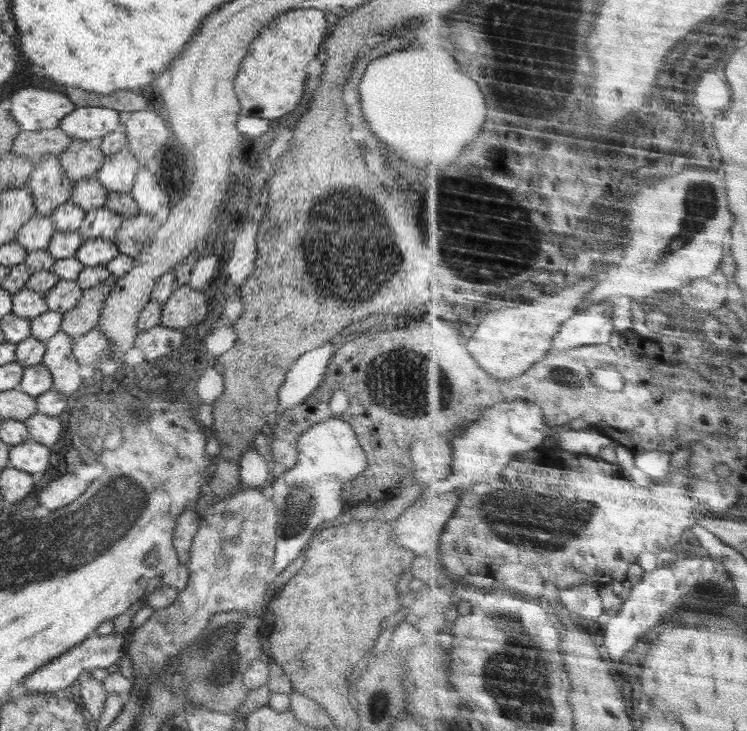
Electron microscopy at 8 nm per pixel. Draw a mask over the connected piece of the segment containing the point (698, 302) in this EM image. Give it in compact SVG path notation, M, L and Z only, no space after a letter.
M717 271L712 276L693 280L688 286L680 288L679 292L684 304L706 313L730 305L728 282L728 276Z

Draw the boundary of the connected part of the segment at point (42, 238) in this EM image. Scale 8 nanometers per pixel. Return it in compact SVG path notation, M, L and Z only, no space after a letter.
M32 216L17 232L16 240L27 250L47 250L56 232L51 217Z

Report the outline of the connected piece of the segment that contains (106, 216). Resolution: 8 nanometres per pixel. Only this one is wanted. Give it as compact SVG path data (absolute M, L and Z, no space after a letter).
M104 206L87 211L79 233L85 239L102 239L113 241L124 217Z

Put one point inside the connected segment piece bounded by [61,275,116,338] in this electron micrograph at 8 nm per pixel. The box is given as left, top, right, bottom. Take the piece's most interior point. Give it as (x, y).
(77, 321)

